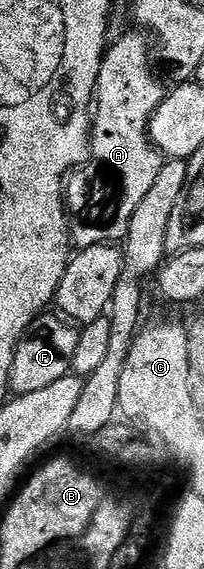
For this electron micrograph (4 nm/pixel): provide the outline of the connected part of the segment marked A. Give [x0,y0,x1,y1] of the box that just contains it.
[64,32,164,250]

